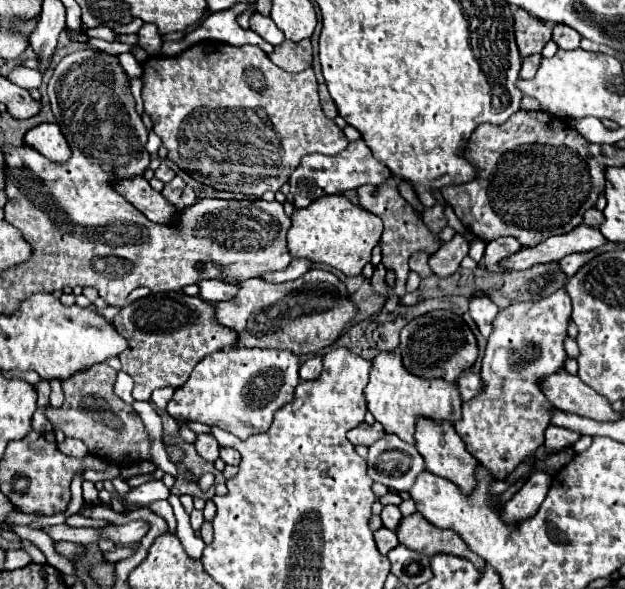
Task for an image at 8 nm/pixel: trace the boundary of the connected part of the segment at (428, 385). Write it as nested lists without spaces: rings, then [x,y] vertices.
[[[381,353],[375,357],[371,379],[369,379],[369,385],[365,387],[365,397],[367,397],[367,409],[373,413],[375,421],[383,425],[385,433],[393,433],[411,445],[415,445],[413,433],[419,417],[427,417],[437,423],[443,423],[443,421],[455,423],[461,419],[461,397],[457,393],[457,385],[441,379],[425,381],[425,379],[413,377],[401,365],[401,357],[395,353]]]

